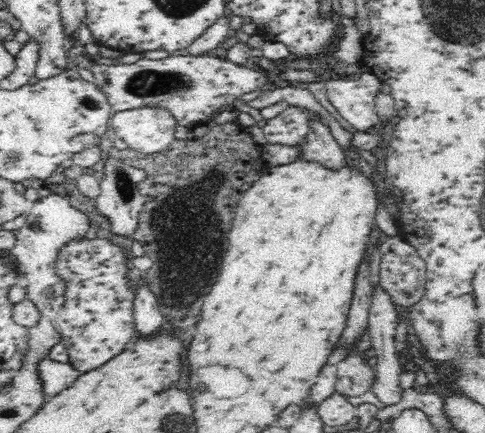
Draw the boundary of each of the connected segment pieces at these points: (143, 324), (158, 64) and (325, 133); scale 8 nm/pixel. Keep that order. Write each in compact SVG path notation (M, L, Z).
M137 286L133 302L133 315L135 318L135 330L140 334L154 334L160 324L164 322L162 312L158 310L156 296L146 286Z
M213 53L170 55L158 60L142 57L132 64L104 61L92 65L89 70L94 76L93 82L104 92L116 112L142 107L166 108L174 115L178 128L191 128L199 121L208 120L218 108L232 105L238 97L260 90L269 77L268 73L234 64Z
M320 119L309 122L308 140L302 148L299 160L318 162L328 168L342 168L346 164L344 148L338 145L330 133L330 127Z

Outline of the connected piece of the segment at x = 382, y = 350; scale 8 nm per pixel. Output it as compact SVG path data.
M380 284L372 290L373 300L369 310L367 332L370 337L371 348L374 348L374 358L376 364L374 366L376 375L376 384L371 391L385 404L398 404L402 398L403 386L400 385L400 376L403 373L403 367L400 365L399 354L394 347L394 334L396 334L396 326L398 324L399 308L391 301L391 296L380 287Z

